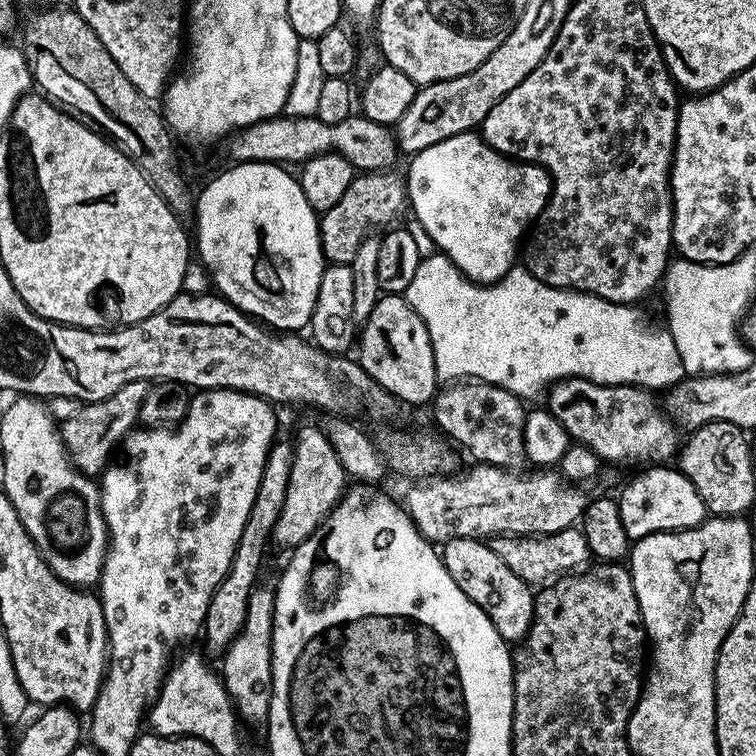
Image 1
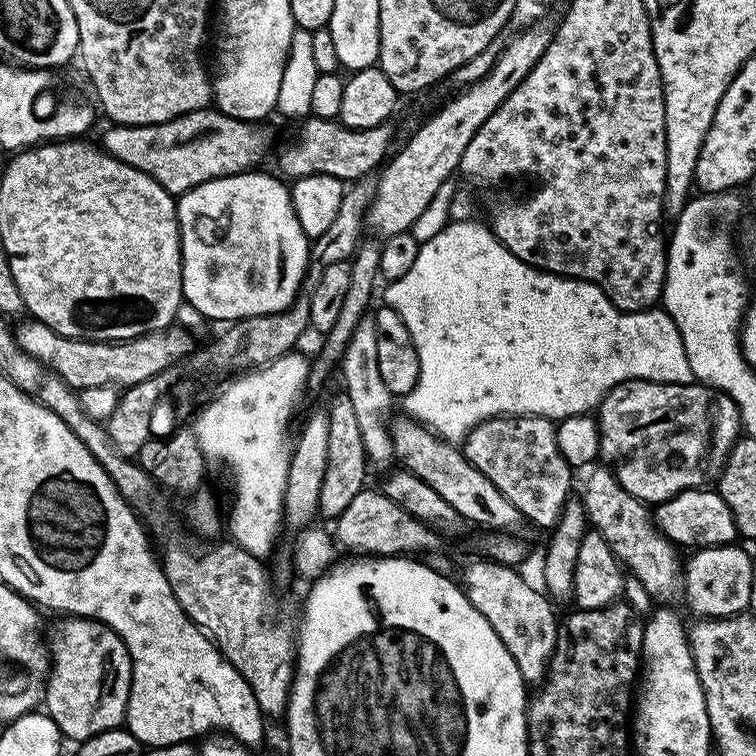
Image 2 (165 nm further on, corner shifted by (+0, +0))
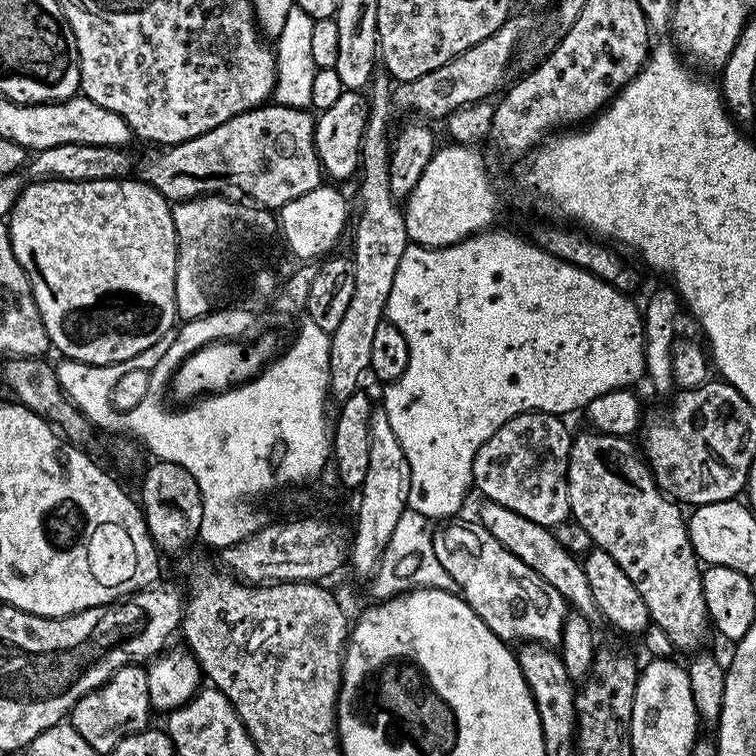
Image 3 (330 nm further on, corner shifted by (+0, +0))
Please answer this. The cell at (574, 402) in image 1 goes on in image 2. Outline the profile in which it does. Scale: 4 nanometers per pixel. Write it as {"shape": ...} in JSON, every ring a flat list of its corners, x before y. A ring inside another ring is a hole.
{"shape":[[628,380,604,395,598,406,598,423,599,459,616,475,620,485,630,495,649,506,666,502,691,488,701,487,704,479,719,481,728,455,742,436,738,406,734,406,725,392,717,392,699,382,659,384,653,380]]}

